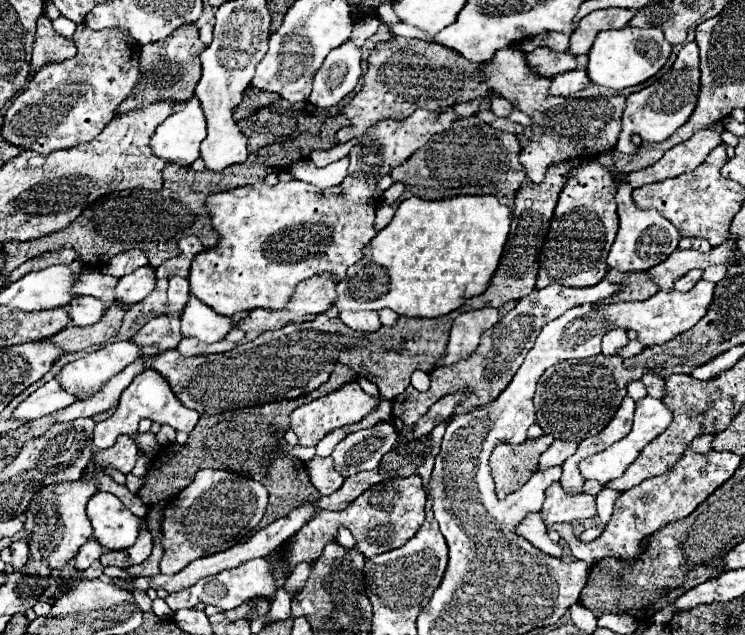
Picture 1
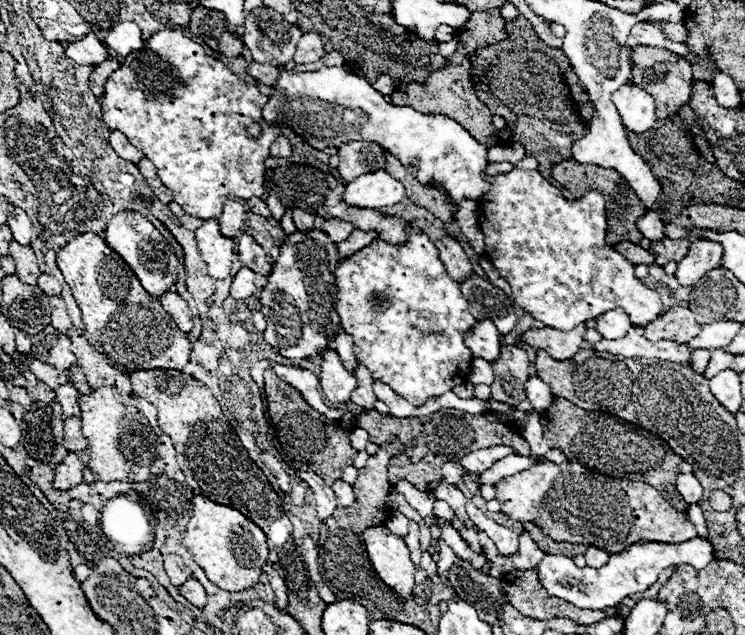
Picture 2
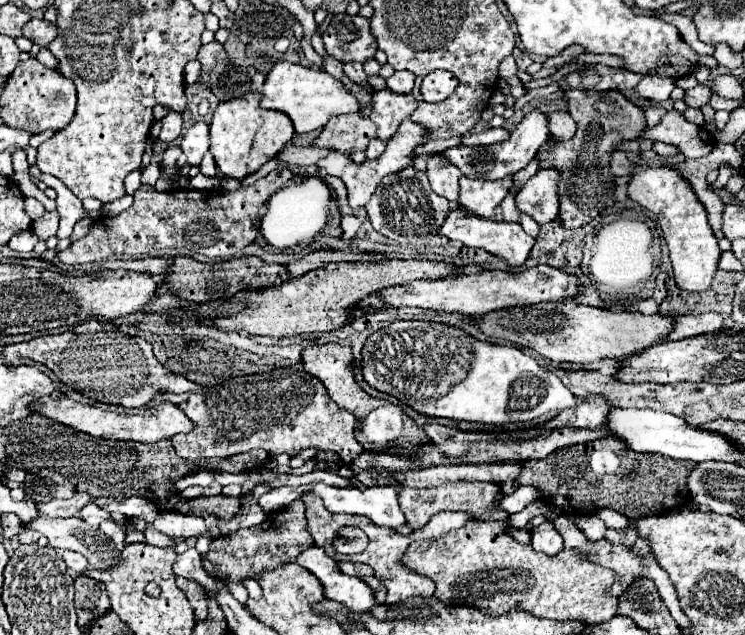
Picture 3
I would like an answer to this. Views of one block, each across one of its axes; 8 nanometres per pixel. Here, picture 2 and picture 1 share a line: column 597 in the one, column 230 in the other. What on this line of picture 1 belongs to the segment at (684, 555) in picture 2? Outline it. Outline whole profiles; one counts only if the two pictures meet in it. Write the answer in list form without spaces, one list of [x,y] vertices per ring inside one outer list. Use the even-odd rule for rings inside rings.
[[[256,558],[256,560],[248,560],[244,564],[240,564],[238,568],[230,568],[230,570],[222,570],[214,576],[206,576],[202,580],[198,580],[194,586],[184,588],[180,592],[168,594],[166,604],[176,612],[182,608],[192,608],[196,604],[210,604],[210,606],[218,606],[220,610],[234,610],[236,606],[240,606],[242,602],[256,598],[256,596],[276,596],[276,576],[274,570],[270,566],[270,562],[266,558]]]

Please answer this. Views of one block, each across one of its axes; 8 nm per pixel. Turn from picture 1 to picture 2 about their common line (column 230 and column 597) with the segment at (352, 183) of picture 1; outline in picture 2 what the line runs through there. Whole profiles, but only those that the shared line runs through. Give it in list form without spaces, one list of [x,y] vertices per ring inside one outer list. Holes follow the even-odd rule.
[[[514,168],[504,174],[484,174],[490,190],[478,200],[478,222],[486,240],[486,258],[502,274],[512,288],[514,302],[532,314],[536,320],[558,330],[574,330],[580,322],[596,318],[612,308],[624,308],[630,320],[638,326],[648,326],[664,312],[660,296],[634,278],[634,264],[624,254],[606,244],[608,218],[604,196],[598,190],[584,194],[578,202],[568,202],[538,170]]]

